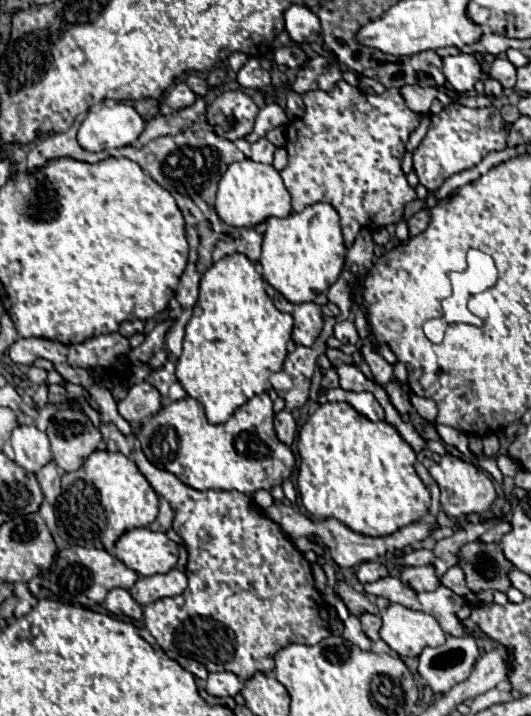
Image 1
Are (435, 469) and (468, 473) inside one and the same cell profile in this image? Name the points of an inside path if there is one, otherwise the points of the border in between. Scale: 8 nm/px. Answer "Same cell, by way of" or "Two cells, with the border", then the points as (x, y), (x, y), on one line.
Same cell, by way of (441, 477)

